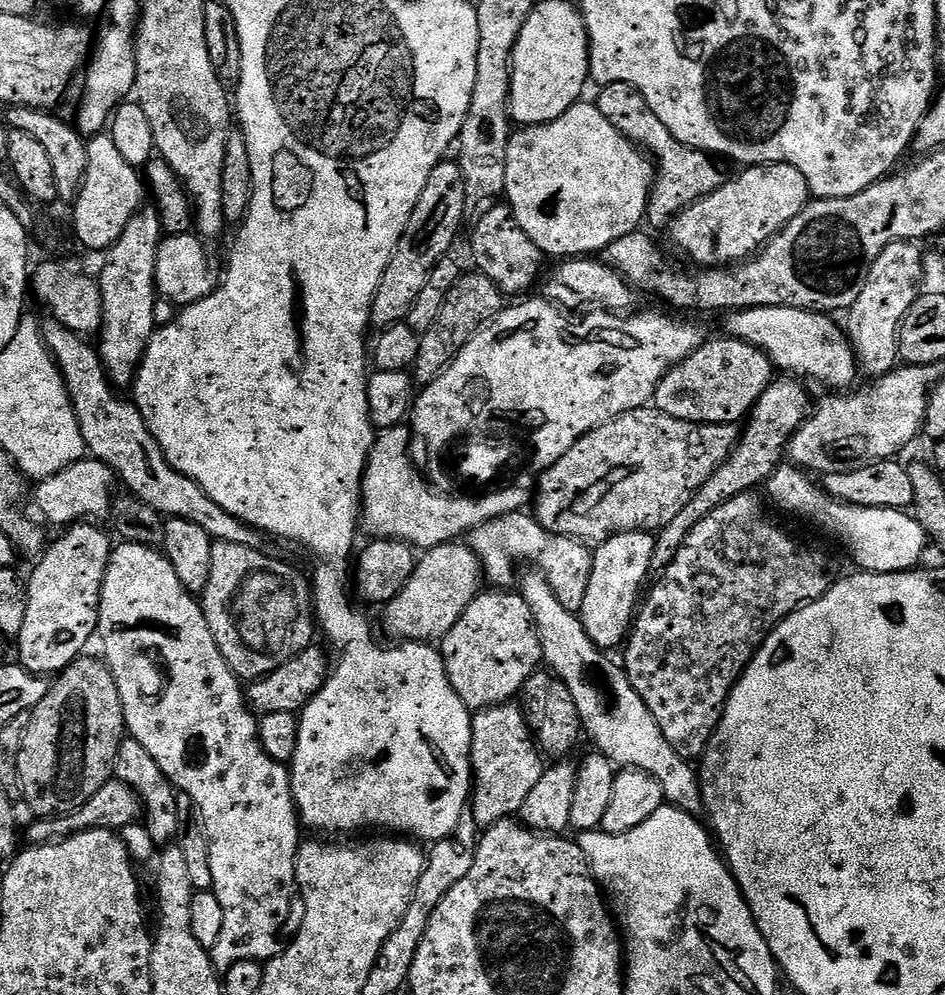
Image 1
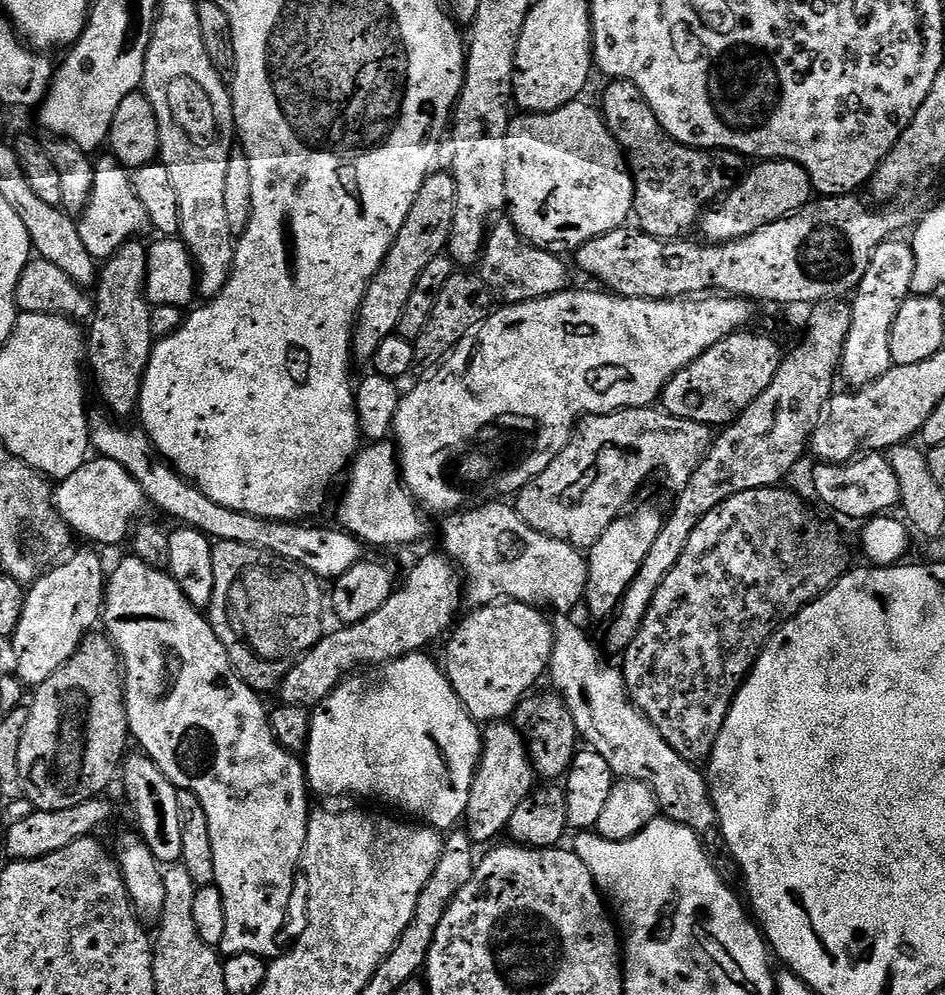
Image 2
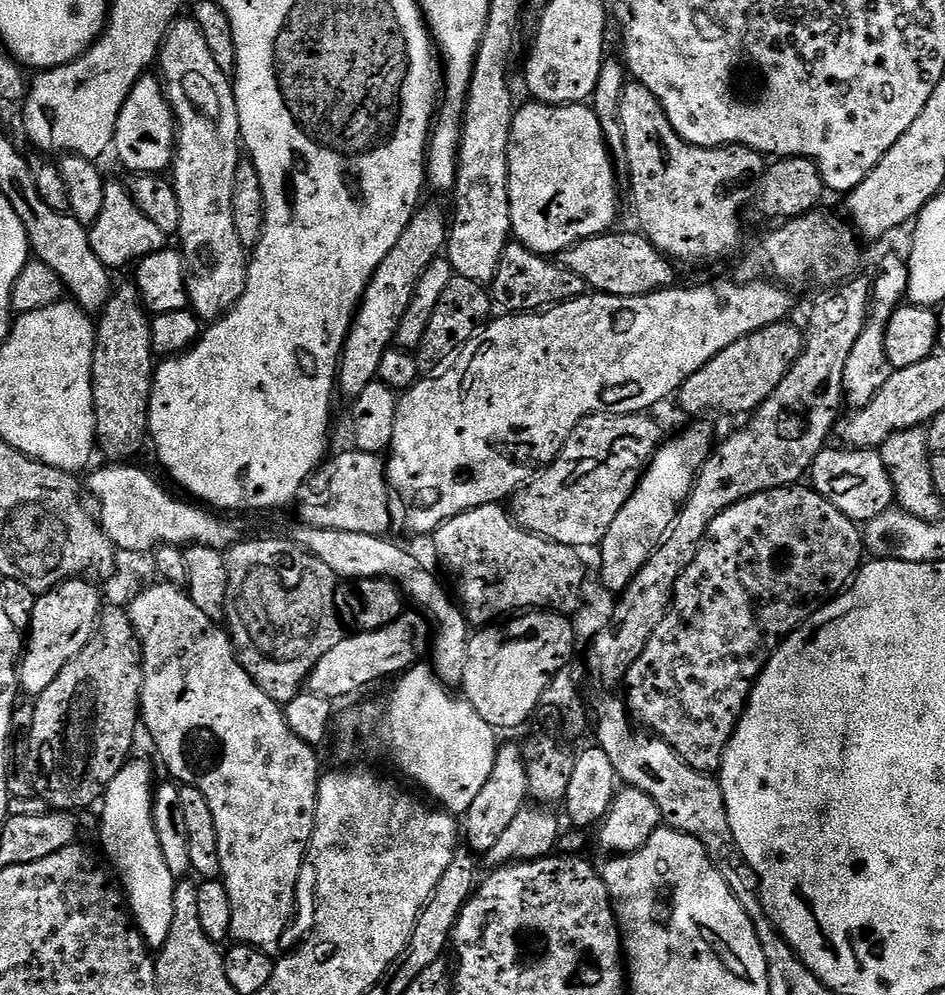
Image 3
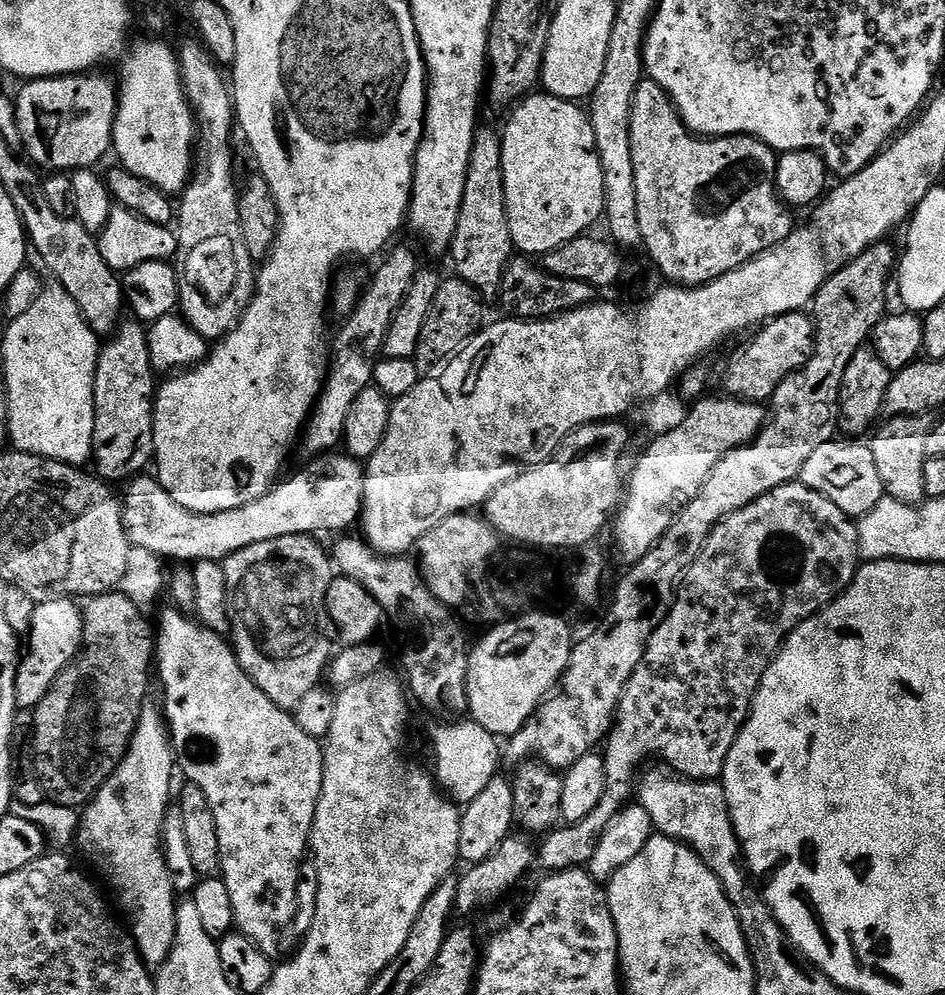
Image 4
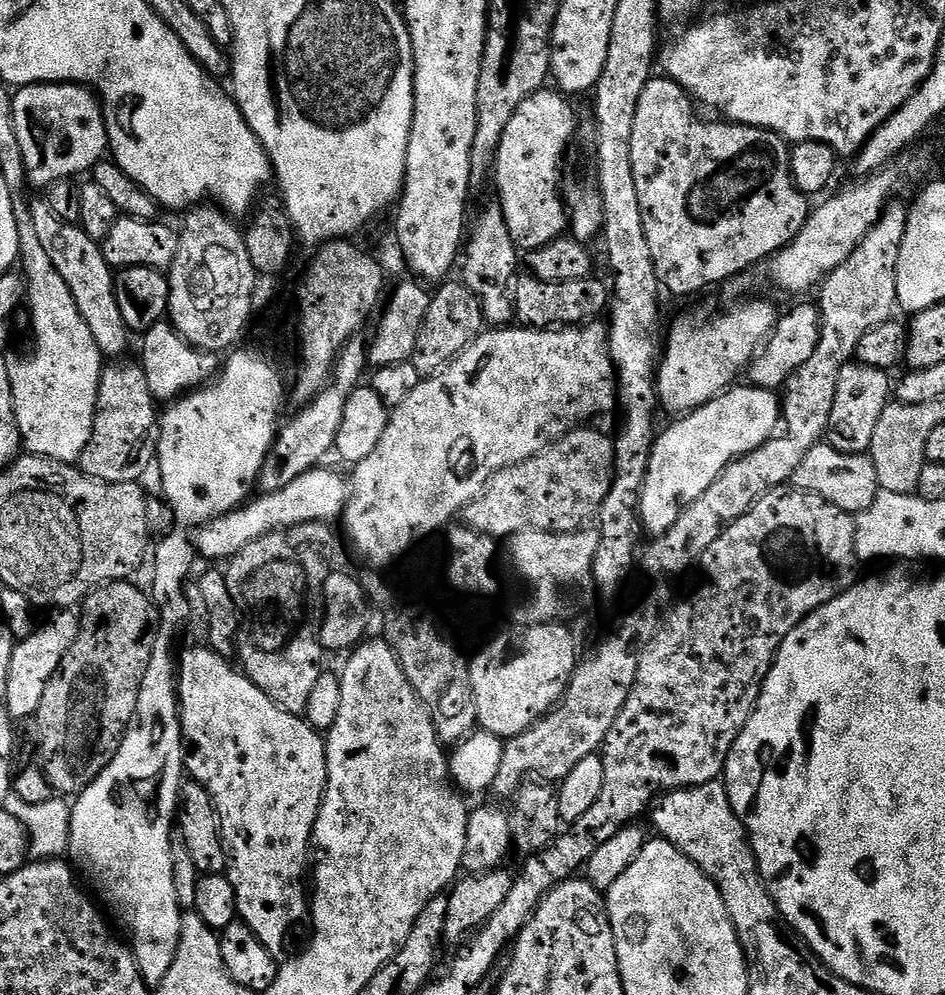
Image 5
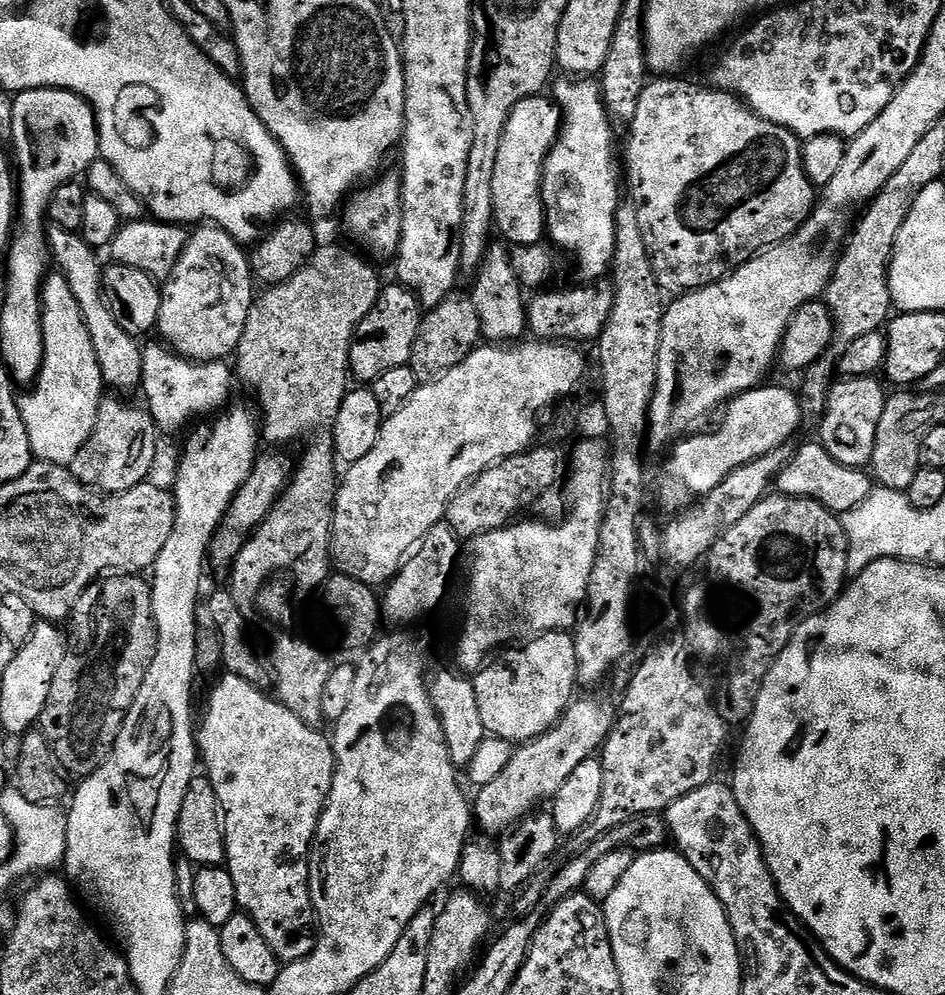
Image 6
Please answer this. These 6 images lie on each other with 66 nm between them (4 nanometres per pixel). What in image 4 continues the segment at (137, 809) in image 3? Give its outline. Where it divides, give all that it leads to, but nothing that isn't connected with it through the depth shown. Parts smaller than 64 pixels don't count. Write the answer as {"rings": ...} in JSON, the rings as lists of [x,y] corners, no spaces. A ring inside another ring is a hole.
{"rings":[[[146,706],[140,712],[140,722],[124,761],[83,809],[78,829],[78,845],[116,891],[128,915],[132,938],[149,966],[166,962],[176,937],[178,897],[170,882],[162,847],[164,819],[174,800],[172,768],[174,772],[172,738],[163,711]]]}

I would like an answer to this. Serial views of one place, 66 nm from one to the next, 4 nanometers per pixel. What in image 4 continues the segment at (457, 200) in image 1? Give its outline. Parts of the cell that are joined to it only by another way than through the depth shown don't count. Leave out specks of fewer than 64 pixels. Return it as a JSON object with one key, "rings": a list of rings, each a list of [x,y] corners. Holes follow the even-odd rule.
{"rings":[[[394,248],[383,257],[385,260],[377,266],[376,273],[373,276],[371,274],[356,309],[341,323],[344,325],[340,333],[337,336],[335,333],[331,341],[328,375],[324,378],[320,397],[316,399],[316,407],[312,409],[302,433],[302,444],[304,440],[309,457],[331,453],[335,449],[332,447],[343,441],[346,418],[350,418],[350,406],[354,406],[362,390],[373,387],[374,366],[382,359],[392,316],[398,314],[418,271],[416,256],[410,249]]]}

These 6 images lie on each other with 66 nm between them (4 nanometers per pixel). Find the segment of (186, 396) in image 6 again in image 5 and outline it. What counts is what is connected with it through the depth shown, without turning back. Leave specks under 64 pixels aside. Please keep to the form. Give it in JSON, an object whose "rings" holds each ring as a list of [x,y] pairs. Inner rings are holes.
{"rings":[[[167,319],[150,326],[150,330],[143,333],[142,340],[144,345],[140,348],[138,363],[146,374],[146,386],[150,386],[150,394],[158,402],[175,401],[209,383],[222,367],[221,357],[217,353],[203,352],[186,343]]]}

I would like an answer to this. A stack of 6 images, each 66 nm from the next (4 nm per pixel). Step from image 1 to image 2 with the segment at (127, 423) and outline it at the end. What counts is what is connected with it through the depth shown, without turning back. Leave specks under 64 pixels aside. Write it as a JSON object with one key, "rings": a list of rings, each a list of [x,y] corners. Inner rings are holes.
{"rings":[[[104,410],[89,413],[88,428],[91,434],[91,447],[100,456],[118,461],[140,486],[149,503],[172,516],[187,527],[196,528],[213,541],[225,540],[238,542],[242,546],[257,548],[275,556],[286,558],[290,562],[298,562],[298,566],[306,566],[325,582],[335,582],[339,576],[346,574],[352,564],[365,559],[366,548],[355,536],[333,528],[310,528],[304,522],[271,520],[254,514],[246,514],[238,510],[230,510],[226,506],[218,506],[218,502],[207,498],[191,481],[184,479],[161,455],[148,433],[139,427],[126,428],[118,426],[113,417]]]}

